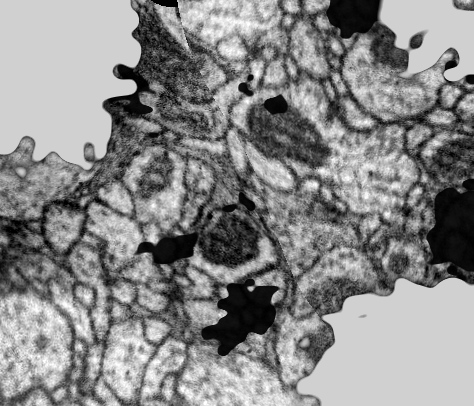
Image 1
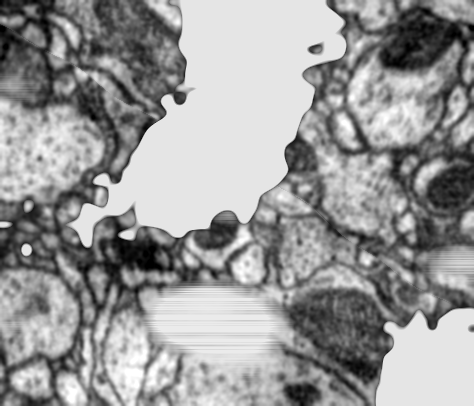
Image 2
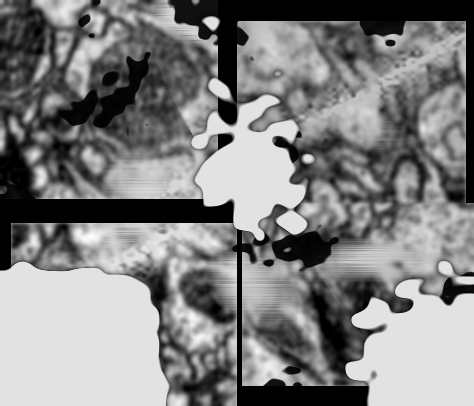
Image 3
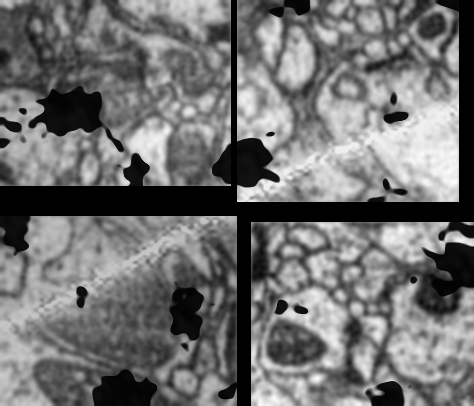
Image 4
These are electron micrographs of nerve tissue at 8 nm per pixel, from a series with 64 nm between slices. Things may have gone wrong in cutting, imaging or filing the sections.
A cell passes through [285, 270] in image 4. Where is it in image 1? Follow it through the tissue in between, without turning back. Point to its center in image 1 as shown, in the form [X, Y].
[306, 45]

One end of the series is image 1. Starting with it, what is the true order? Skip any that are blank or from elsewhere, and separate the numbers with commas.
1, 2, 3, 4

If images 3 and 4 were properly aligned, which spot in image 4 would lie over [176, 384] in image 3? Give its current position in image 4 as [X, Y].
[294, 270]

